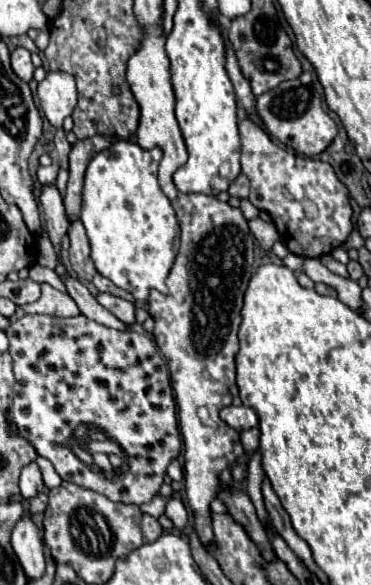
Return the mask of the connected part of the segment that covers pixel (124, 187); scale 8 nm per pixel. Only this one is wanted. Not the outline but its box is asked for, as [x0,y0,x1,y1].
[81,139,179,301]

